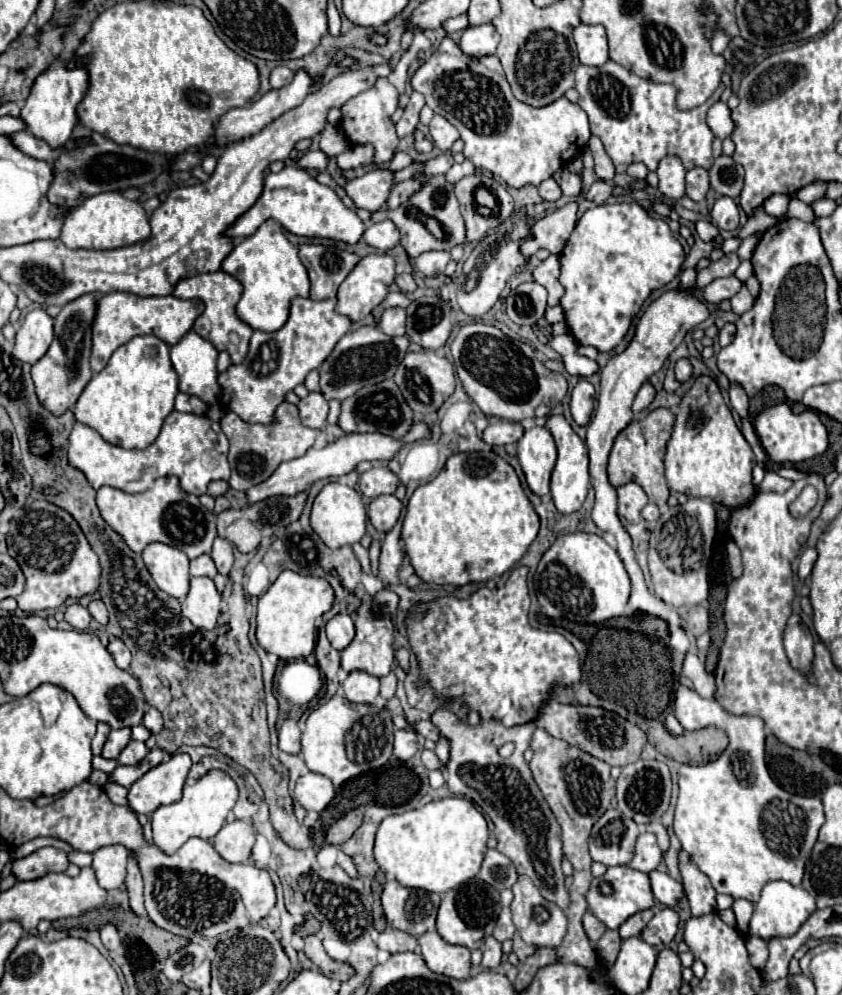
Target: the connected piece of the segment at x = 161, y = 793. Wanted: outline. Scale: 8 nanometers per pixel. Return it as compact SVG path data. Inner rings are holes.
M174 753L168 761L150 769L128 789L128 807L134 813L152 815L158 807L176 803L182 797L182 787L190 767L190 755Z

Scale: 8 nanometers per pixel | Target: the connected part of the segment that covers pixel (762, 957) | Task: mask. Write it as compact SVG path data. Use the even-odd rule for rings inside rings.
M746 935L746 949L750 953L750 963L762 971L768 961L768 943L756 935Z

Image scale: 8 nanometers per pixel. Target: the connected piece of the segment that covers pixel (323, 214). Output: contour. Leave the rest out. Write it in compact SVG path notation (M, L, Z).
M286 167L280 173L268 173L264 177L264 189L254 207L246 211L246 215L238 217L232 227L224 231L224 235L232 237L236 243L248 235L252 235L266 219L276 219L286 231L300 237L324 237L342 243L358 243L366 225L362 219L348 209L342 199L326 185L318 183L310 173L296 167Z

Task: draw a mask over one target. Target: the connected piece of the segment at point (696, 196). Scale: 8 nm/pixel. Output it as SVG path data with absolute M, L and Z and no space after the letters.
M690 169L686 173L686 195L694 201L702 201L706 199L706 193L710 189L710 179L708 179L708 171L706 169Z

